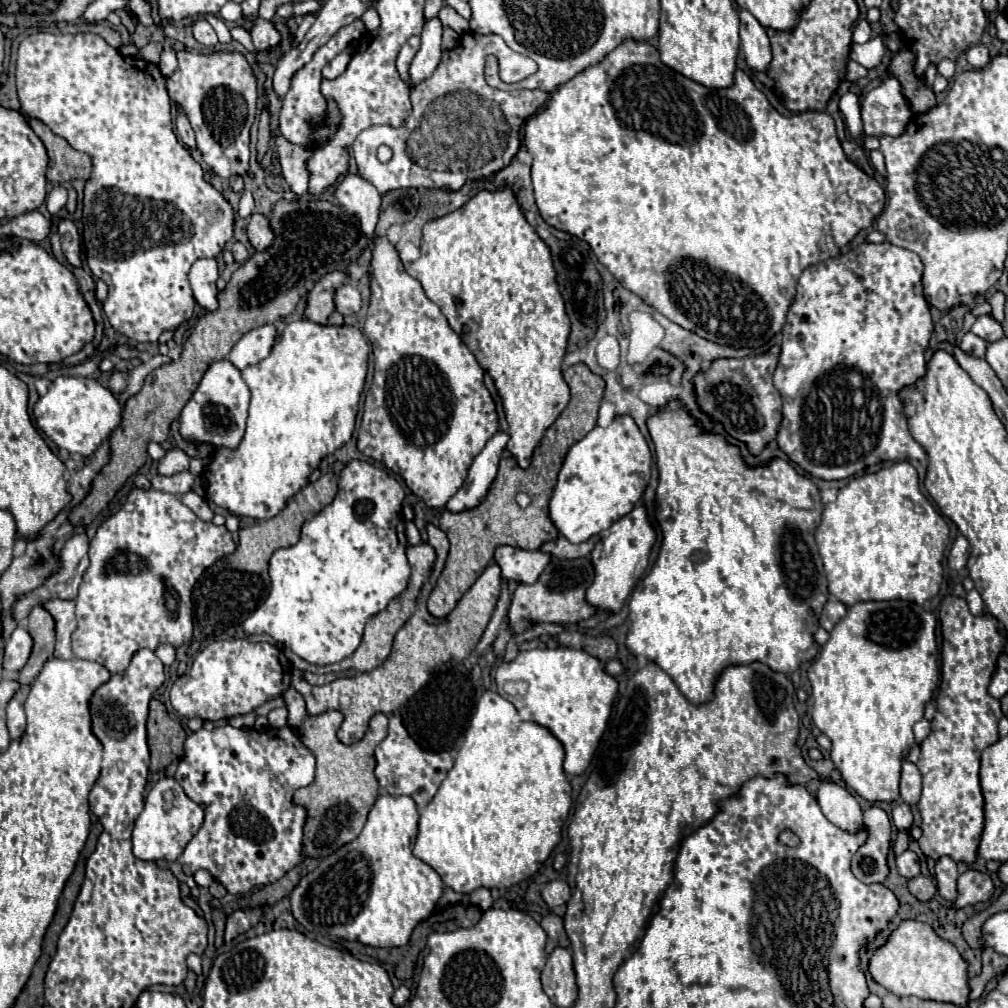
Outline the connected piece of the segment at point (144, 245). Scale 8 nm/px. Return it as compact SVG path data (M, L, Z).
M40 32L40 34L28 36L18 46L16 90L18 90L18 98L20 98L20 106L22 106L24 114L28 114L30 118L40 118L54 134L66 138L72 148L78 148L80 152L86 152L92 156L94 170L85 184L83 198L82 244L84 244L84 252L86 252L86 262L88 262L90 272L108 284L108 296L102 304L102 310L104 310L110 326L116 332L120 332L136 342L156 342L164 330L174 330L192 316L196 302L194 302L190 282L188 282L188 270L190 270L192 262L196 262L198 258L218 256L224 250L226 242L232 238L232 228L234 228L232 206L216 188L212 188L204 180L204 172L202 172L200 164L190 156L188 150L184 150L184 146L178 142L178 138L172 130L172 104L170 104L166 86L164 86L164 76L160 76L158 72L160 70L156 64L150 64L144 60L134 60L134 58L124 58L118 50L112 50L112 46L108 46L98 34L92 34L92 32L82 32L82 34L72 34L72 36Z

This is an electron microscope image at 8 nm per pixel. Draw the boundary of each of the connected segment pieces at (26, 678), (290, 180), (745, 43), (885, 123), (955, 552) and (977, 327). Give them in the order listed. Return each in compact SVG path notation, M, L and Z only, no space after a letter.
M36 604L28 616L28 632L34 638L34 650L32 650L32 658L28 660L28 666L24 666L24 670L20 670L18 682L30 684L34 682L34 678L38 676L38 672L42 670L44 662L52 656L54 652L54 644L56 644L56 632L54 632L54 618L50 616L50 612L44 608L44 604Z
M274 130L274 140L270 142L270 146L278 148L280 164L282 164L282 176L284 176L286 184L290 186L290 190L296 196L306 194L306 190L308 190L308 170L306 170L304 162L308 160L308 154L312 154L310 148L288 142L286 138L280 136L278 130Z
M740 10L740 40L748 66L756 72L766 72L772 62L770 40L766 30L748 14L748 10Z
M886 78L882 86L870 90L862 102L862 122L866 136L900 136L912 118L910 104L902 94L898 78Z
M958 536L958 538L954 540L954 544L952 544L950 554L948 554L948 566L950 566L952 570L962 570L962 568L966 566L966 562L968 562L968 556L970 556L968 550L970 550L968 540L966 540L964 536Z
M984 314L984 316L976 318L976 322L974 322L974 326L972 326L972 334L980 336L980 338L986 340L986 342L996 342L996 340L1004 338L1002 326L1000 326L990 314Z

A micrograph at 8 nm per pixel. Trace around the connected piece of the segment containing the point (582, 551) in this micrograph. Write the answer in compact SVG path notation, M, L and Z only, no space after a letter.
M558 536L556 540L546 542L540 550L548 552L548 554L552 554L552 556L558 556L558 558L582 558L582 556L588 556L588 554L594 550L598 538L600 538L600 536L594 536L594 538L590 538L588 542L572 544L572 542L568 542L564 536Z

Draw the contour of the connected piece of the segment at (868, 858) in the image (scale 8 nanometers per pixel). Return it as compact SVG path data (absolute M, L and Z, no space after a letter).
M872 806L864 812L864 826L868 838L852 858L852 872L864 884L884 882L888 876L886 856L890 850L890 820L882 808Z

